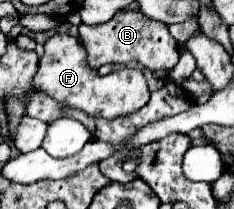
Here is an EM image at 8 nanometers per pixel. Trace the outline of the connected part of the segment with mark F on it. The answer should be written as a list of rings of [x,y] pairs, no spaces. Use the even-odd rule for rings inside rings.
[[[56,33],[52,35],[46,45],[46,53],[40,57],[38,71],[32,77],[32,85],[36,91],[54,97],[66,107],[80,109],[92,117],[104,117],[108,121],[120,117],[120,115],[130,115],[138,111],[140,107],[146,105],[150,91],[146,85],[146,79],[140,71],[136,69],[120,69],[116,73],[110,73],[106,77],[98,77],[94,69],[90,69],[86,61],[86,49],[76,37],[70,37],[66,33]]]

